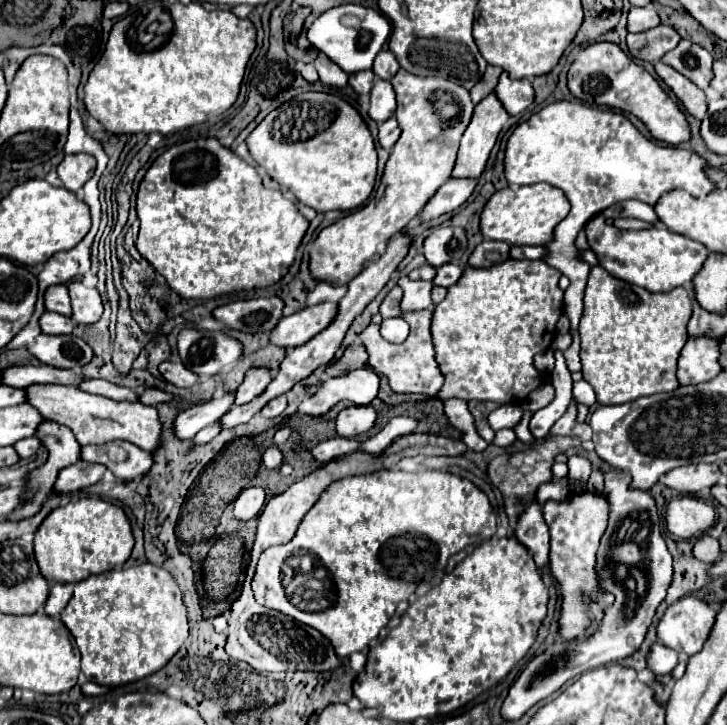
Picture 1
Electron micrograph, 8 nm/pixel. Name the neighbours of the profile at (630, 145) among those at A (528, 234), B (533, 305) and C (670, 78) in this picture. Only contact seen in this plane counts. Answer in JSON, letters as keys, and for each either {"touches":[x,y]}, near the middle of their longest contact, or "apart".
{"A":{"touches":[564,196]},"B":{"touches":[552,266]},"C":"apart"}

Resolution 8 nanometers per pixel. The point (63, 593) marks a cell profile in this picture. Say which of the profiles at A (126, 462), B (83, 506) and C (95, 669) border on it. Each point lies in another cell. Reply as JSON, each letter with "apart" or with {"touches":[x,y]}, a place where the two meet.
{"A":"apart","B":{"touches":[62,582]},"C":{"touches":[68,601]}}

